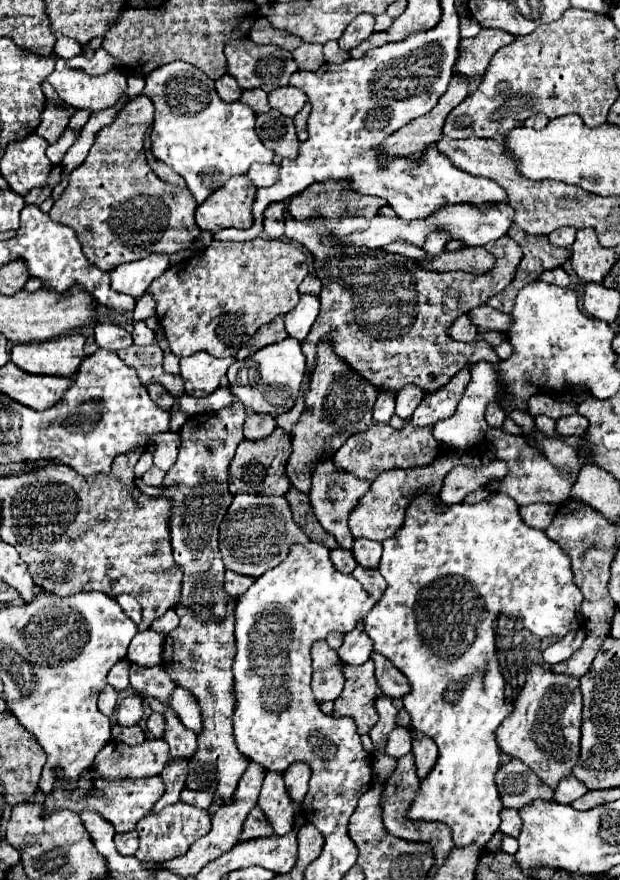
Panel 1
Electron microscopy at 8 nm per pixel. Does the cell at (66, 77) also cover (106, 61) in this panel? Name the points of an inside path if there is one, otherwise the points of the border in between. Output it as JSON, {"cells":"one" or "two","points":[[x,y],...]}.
{"cells":"two","points":[[67,60],[69,67],[80,69],[81,71],[87,72],[89,75],[94,76],[104,75],[106,72],[115,69]]}

